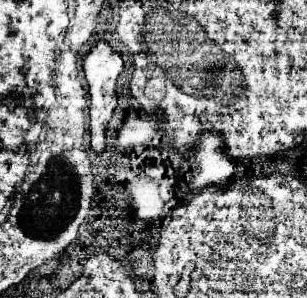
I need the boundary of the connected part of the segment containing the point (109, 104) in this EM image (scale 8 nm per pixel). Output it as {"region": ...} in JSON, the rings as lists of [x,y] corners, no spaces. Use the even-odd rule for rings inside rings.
{"region":[[[100,40],[84,58],[84,74],[90,86],[90,136],[92,136],[92,148],[96,154],[102,154],[104,150],[106,124],[117,107],[116,84],[122,70],[124,70],[122,56],[104,40]]]}

